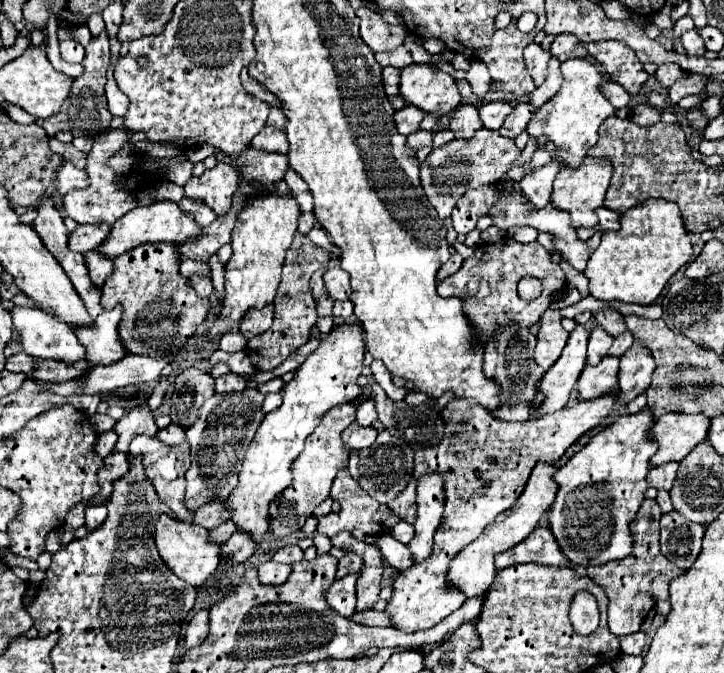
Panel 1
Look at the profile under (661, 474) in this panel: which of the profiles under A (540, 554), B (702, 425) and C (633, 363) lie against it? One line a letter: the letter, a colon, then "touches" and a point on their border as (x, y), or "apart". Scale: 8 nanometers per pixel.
A: apart
B: touches (664, 463)
C: apart

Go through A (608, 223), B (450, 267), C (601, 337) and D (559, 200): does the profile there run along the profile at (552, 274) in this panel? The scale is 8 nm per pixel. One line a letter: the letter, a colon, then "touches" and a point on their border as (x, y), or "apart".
A: apart
B: touches (453, 273)
C: apart
D: apart

